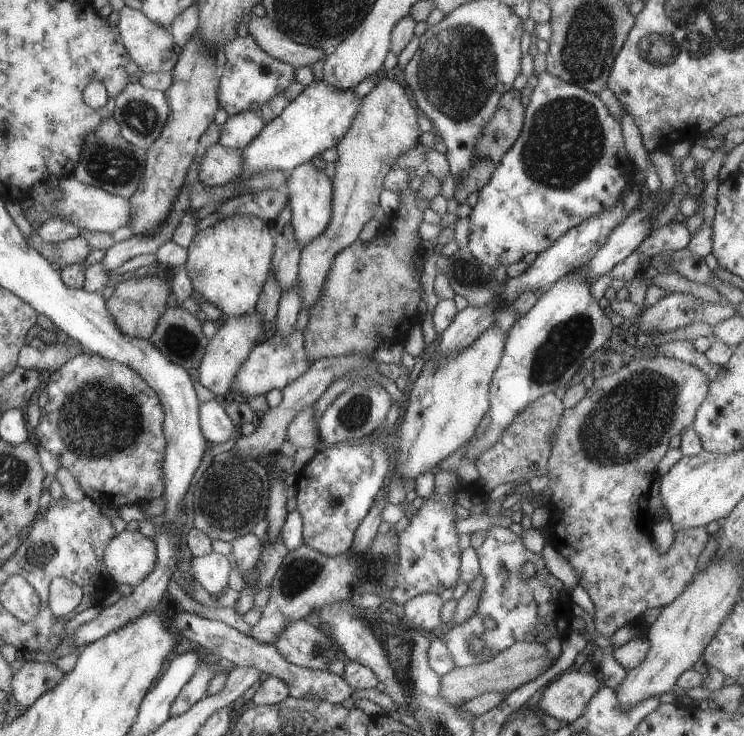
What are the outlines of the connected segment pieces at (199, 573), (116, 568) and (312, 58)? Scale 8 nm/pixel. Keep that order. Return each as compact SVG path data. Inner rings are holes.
M215 553L191 558L191 576L211 596L218 597L227 588L231 565L225 555Z
M123 529L103 551L103 562L114 584L134 587L153 570L156 546L139 531Z
M251 15L247 22L248 35L253 37L255 44L271 58L290 64L294 69L314 64L327 55L322 49L311 48L289 40L277 30L276 25L267 16Z

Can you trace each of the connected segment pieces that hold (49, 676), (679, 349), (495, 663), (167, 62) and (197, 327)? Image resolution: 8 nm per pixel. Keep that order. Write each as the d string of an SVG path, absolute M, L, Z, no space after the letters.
M52 660L25 661L11 676L11 697L23 708L31 706L41 694L61 682L63 673Z
M676 340L662 343L656 347L657 356L674 358L690 365L696 365L701 369L709 381L713 380L722 370L722 364L708 363L704 353L699 353L687 340Z
M515 642L515 644L505 648L499 654L494 654L490 659L474 665L453 667L449 672L441 675L439 678L439 686L441 686L439 688L439 696L445 698L447 704L458 708L463 702L467 702L467 700L471 700L471 698L483 693L491 691L510 693L518 686L533 680L535 676L539 676L541 672L545 671L547 664L551 660L553 658L545 650L544 644Z
M127 5L117 11L117 32L121 36L121 42L125 48L127 56L131 62L135 62L139 73L154 73L161 71L171 71L178 58L173 53L173 40L170 30L165 30L165 26L149 22L145 14Z
M172 304L166 307L148 340L169 362L192 376L208 341L201 332L201 322L187 310Z

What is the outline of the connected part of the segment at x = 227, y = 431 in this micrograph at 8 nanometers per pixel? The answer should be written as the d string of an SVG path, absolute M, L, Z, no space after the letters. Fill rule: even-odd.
M215 399L198 404L199 430L206 442L221 444L233 438L235 423L225 414L220 402Z

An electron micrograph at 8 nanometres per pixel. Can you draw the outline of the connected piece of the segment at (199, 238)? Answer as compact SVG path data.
M233 214L199 230L187 248L184 264L192 287L201 298L222 312L223 317L237 317L252 311L263 283L269 276L273 252L270 224L251 215Z

